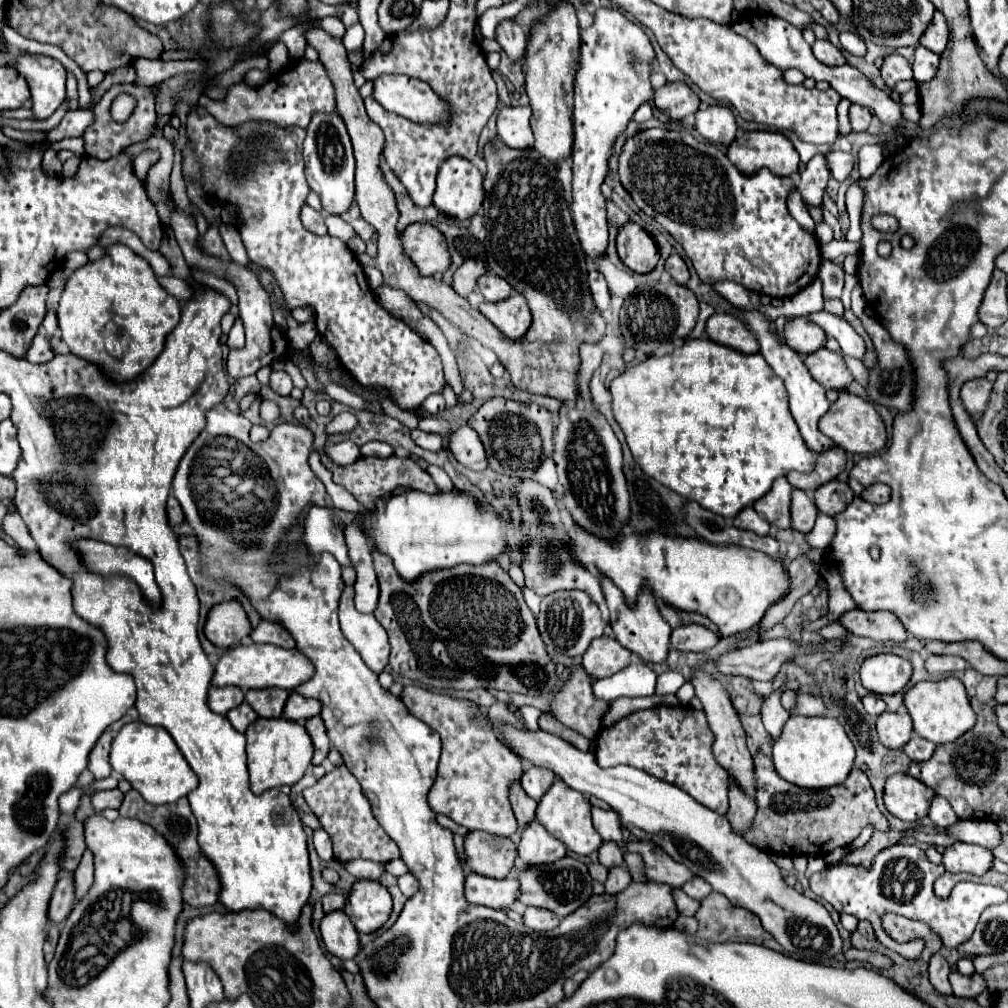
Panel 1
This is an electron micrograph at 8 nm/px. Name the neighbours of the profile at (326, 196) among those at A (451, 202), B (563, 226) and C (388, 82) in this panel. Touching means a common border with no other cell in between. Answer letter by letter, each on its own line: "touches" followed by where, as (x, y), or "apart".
A: apart
B: touches (352, 149)
C: apart

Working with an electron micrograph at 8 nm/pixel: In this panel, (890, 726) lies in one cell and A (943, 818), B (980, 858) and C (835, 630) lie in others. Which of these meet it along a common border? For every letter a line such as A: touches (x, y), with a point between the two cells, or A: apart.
A: apart
B: apart
C: apart

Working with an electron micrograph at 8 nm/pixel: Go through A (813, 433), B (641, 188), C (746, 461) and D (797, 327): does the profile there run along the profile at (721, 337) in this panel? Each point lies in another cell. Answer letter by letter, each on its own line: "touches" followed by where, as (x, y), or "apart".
A: touches (754, 336)
B: apart
C: touches (730, 347)
D: apart

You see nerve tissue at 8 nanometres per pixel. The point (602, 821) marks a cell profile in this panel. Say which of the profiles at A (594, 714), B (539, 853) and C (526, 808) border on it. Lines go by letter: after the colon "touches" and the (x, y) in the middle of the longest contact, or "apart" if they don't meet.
A: apart
B: apart
C: apart

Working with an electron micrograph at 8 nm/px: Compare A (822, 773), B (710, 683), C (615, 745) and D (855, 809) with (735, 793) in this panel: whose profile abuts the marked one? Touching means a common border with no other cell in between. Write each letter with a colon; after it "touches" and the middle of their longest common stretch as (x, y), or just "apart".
A: apart
B: touches (740, 786)
C: touches (727, 794)
D: touches (753, 817)

